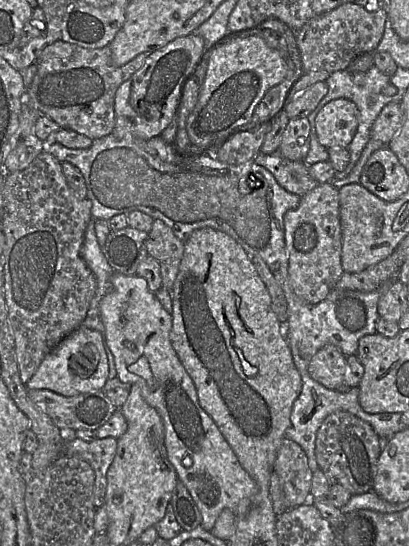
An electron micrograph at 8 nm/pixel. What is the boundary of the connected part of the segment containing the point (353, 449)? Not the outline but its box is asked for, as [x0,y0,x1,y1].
[315,411,388,495]

